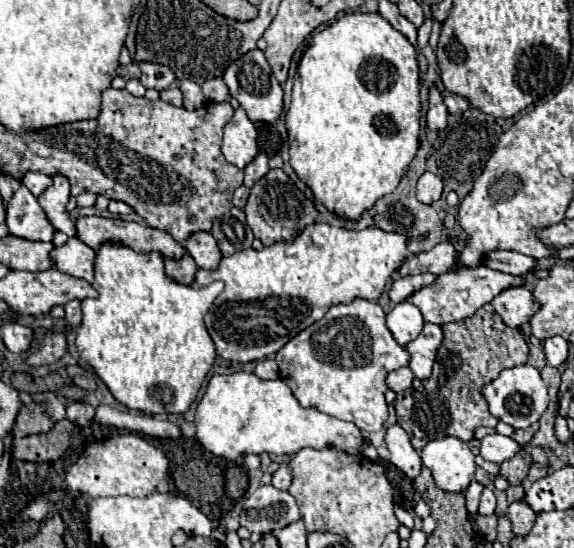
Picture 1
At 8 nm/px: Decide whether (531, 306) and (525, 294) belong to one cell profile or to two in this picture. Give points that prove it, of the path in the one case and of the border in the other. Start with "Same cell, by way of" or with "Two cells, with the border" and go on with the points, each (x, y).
Same cell, by way of (525, 301)

